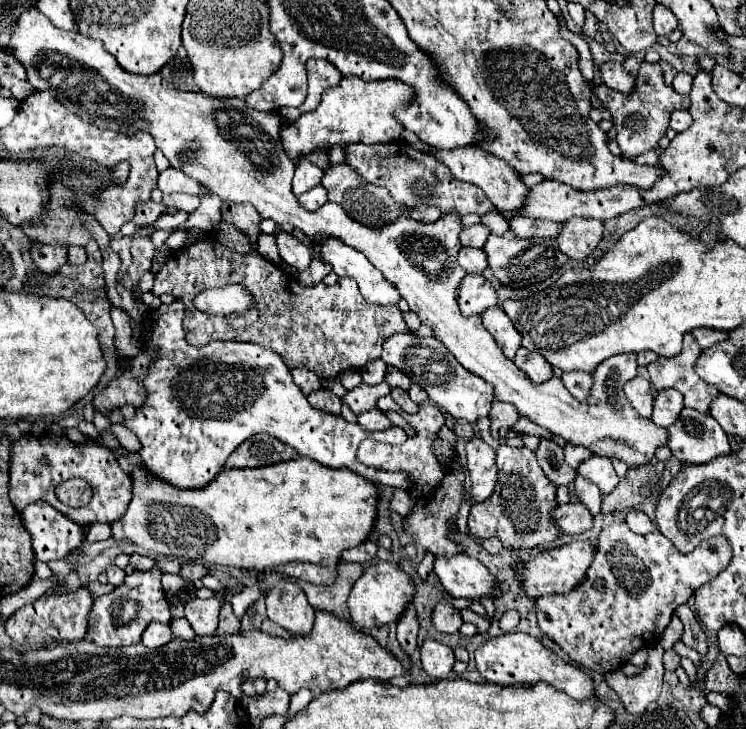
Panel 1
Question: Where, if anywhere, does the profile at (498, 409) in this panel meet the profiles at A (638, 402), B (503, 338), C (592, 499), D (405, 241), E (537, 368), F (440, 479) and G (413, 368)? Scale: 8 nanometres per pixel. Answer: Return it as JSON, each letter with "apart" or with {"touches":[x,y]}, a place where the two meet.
{"A":"apart","B":"apart","C":"apart","D":{"touches":[510,404]},"E":"apart","F":"apart","G":{"touches":[490,407]}}

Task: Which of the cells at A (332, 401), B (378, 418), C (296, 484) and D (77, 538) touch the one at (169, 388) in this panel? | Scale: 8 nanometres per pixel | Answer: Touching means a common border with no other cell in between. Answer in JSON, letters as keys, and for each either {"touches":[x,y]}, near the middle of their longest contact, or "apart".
{"A":{"touches":[321,409]},"B":{"touches":[370,431]},"C":{"touches":[339,467]},"D":"apart"}

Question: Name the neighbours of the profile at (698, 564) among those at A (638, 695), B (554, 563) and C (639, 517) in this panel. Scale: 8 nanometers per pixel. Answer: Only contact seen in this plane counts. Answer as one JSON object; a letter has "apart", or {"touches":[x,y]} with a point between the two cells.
{"A":{"touches":[612,671]},"B":{"touches":[576,585]},"C":{"touches":[634,531]}}

